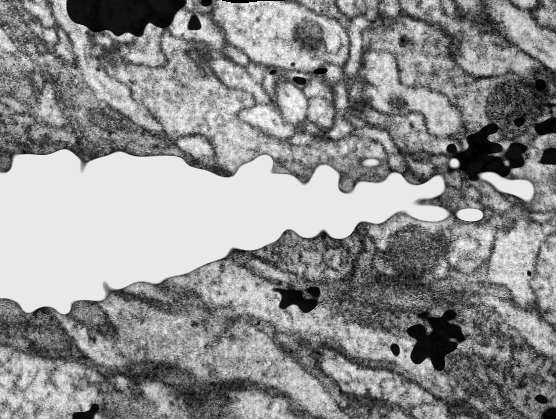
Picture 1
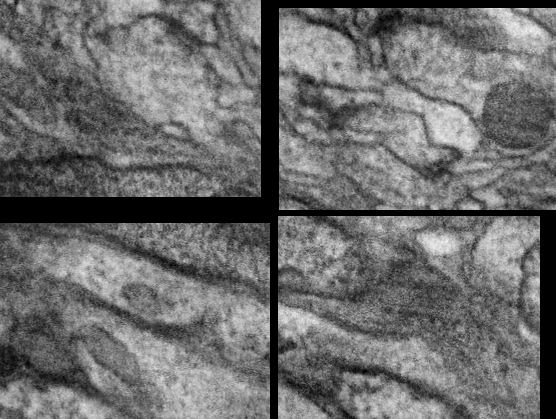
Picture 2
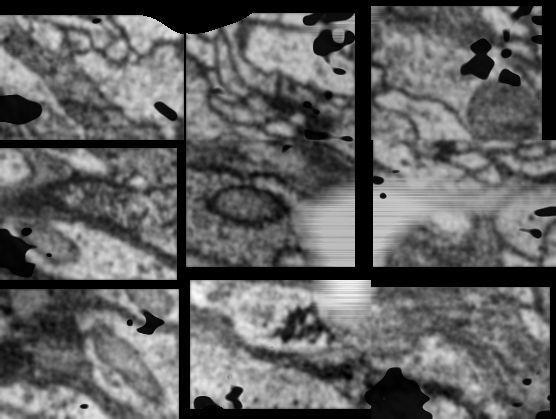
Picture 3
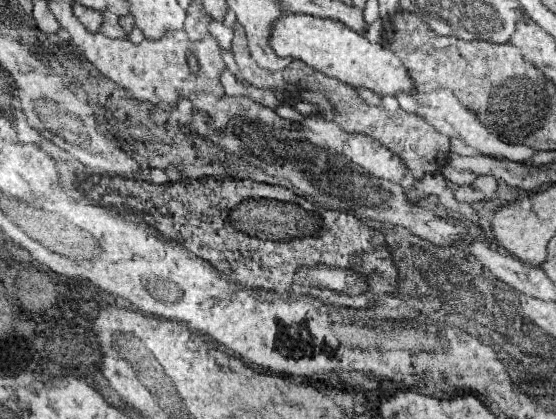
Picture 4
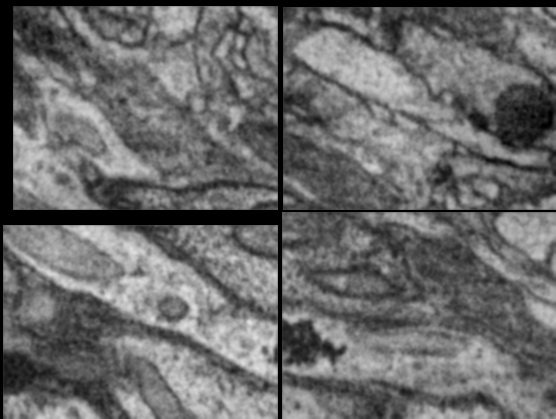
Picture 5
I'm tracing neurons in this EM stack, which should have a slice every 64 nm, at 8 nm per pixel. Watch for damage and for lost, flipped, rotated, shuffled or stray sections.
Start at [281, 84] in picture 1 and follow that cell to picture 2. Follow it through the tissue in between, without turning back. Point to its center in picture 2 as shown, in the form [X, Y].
[287, 88]

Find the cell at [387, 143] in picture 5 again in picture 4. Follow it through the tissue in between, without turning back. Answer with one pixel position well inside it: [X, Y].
[424, 151]

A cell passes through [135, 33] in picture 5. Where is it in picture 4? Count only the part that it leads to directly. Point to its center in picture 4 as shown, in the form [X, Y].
[111, 28]

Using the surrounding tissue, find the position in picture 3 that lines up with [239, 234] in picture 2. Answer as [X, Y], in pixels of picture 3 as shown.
[231, 208]

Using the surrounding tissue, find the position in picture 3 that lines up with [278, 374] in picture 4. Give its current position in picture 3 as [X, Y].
[282, 364]

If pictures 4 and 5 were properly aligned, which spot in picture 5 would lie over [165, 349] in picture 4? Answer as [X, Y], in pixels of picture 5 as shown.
[167, 364]

